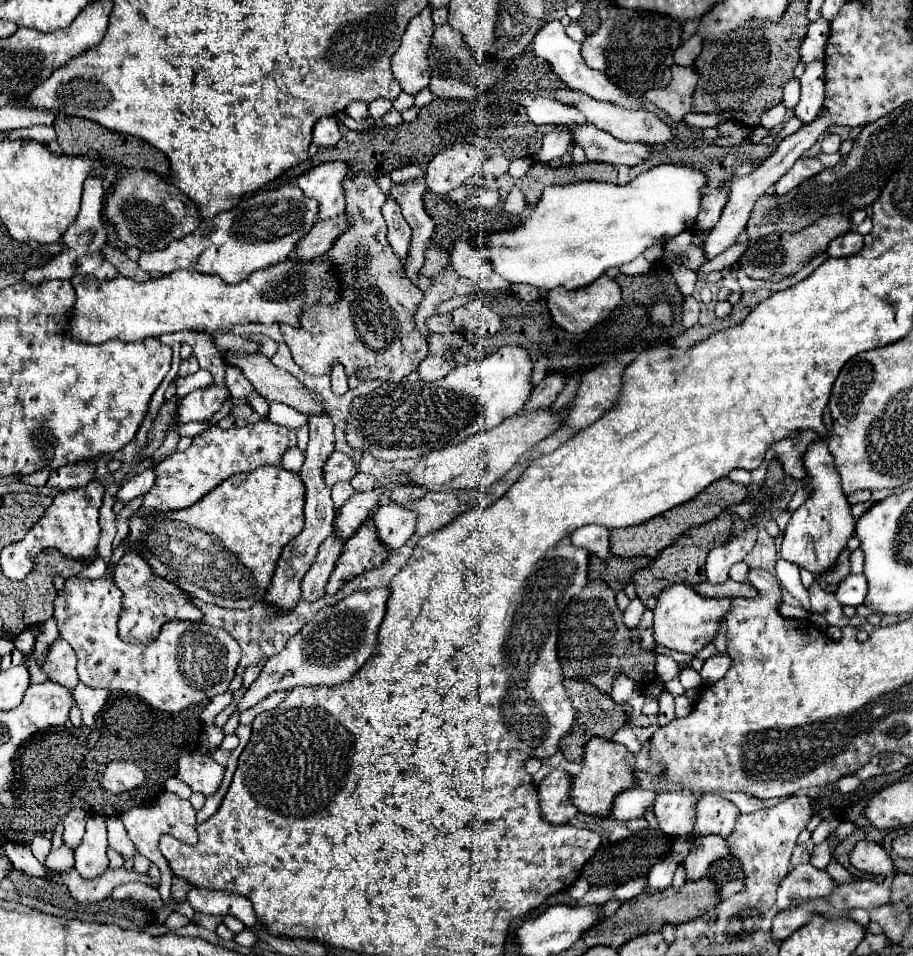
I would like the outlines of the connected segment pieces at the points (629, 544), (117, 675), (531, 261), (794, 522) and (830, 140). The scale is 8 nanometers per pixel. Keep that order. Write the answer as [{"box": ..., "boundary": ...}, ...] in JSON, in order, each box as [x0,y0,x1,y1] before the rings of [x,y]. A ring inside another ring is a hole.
[{"box":[612,477,748,557],"boundary":[[[724,477],[724,479],[708,485],[708,489],[704,489],[704,493],[700,493],[696,499],[692,499],[684,505],[678,505],[676,509],[670,509],[668,513],[654,517],[652,521],[646,521],[636,527],[614,529],[612,531],[612,553],[620,555],[620,557],[638,557],[638,555],[656,557],[662,549],[672,545],[690,527],[698,527],[698,525],[704,525],[704,523],[716,519],[724,509],[742,503],[746,499],[746,495],[748,495],[748,489],[744,485],[732,483],[728,477]]]},{"box":[54,577,240,713],"boundary":[[[70,577],[64,583],[64,589],[54,599],[54,621],[58,625],[60,639],[68,641],[78,657],[78,677],[88,687],[104,687],[108,691],[126,691],[142,697],[154,709],[166,713],[178,713],[192,703],[200,703],[204,699],[212,699],[218,693],[224,693],[234,679],[234,671],[240,661],[240,647],[232,637],[222,631],[208,627],[206,623],[190,623],[190,621],[170,621],[166,623],[156,641],[148,645],[130,645],[118,637],[118,615],[120,615],[120,589],[112,579],[80,579]]]},{"box":[476,165,706,291],"boundary":[[[680,165],[652,167],[626,185],[602,181],[582,181],[576,185],[550,185],[544,189],[542,199],[524,219],[522,225],[510,231],[484,235],[480,237],[476,247],[488,251],[488,261],[492,269],[508,283],[528,283],[544,291],[550,291],[556,285],[562,285],[568,291],[580,289],[596,281],[606,269],[620,267],[636,259],[650,245],[662,243],[678,235],[680,231],[690,229],[700,211],[704,185],[706,179],[702,171]]]},{"box":[780,437,856,575],"boundary":[[[826,437],[814,441],[804,455],[804,465],[808,469],[808,485],[814,489],[814,493],[806,499],[804,505],[800,505],[792,513],[790,523],[784,531],[784,541],[782,541],[782,551],[780,551],[782,559],[802,569],[808,569],[814,575],[822,575],[836,565],[840,551],[846,547],[856,527],[846,495],[840,489],[840,477],[836,475],[834,458],[829,452],[826,441],[829,441]],[[812,475],[818,475],[818,477],[812,477]]]},{"box":[822,133,842,153],"boundary":[[[830,133],[830,135],[826,135],[826,137],[822,139],[822,151],[824,151],[824,153],[838,153],[840,143],[842,143],[840,137],[834,135],[834,133]]]}]

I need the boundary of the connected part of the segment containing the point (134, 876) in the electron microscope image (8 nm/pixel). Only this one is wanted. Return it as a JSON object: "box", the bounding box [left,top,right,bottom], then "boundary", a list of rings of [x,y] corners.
{"box":[60,869,144,903],"boundary":[[[70,869],[60,873],[62,875],[62,883],[68,887],[70,895],[80,901],[80,903],[92,903],[92,901],[104,901],[106,897],[110,897],[112,889],[120,883],[139,882],[144,879],[140,873],[136,873],[134,869],[108,869],[104,875],[100,875],[94,881],[88,879],[80,879],[80,875]]]}

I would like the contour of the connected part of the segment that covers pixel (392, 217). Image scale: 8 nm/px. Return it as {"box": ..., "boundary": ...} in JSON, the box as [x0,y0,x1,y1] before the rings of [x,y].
{"box":[382,197,412,267],"boundary":[[[388,197],[386,205],[382,207],[382,215],[384,215],[384,221],[388,225],[386,239],[390,241],[392,251],[396,253],[396,257],[400,259],[400,263],[404,267],[406,265],[406,257],[408,257],[408,249],[410,249],[412,229],[408,227],[406,219],[402,217],[402,213],[398,209],[398,203],[392,197]]]}

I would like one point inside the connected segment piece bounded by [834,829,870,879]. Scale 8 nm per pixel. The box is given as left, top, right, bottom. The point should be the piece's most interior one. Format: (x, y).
(843, 849)

